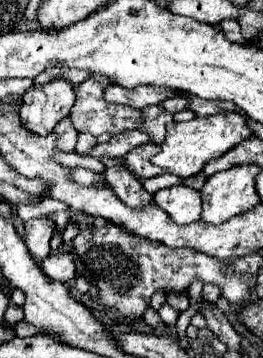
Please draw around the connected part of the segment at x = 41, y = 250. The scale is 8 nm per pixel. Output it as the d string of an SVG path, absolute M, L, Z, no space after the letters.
M46 217L26 221L26 239L24 241L36 261L50 255L50 237L54 229L56 229L56 223Z

